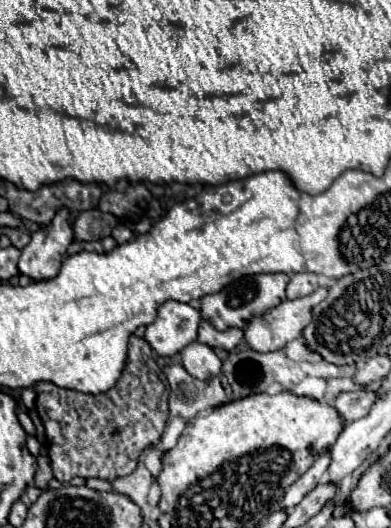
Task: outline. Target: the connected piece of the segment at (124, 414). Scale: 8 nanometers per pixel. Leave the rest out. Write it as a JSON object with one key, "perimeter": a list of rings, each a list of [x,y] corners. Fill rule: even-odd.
{"perimeter":[[[139,338],[129,340],[129,358],[119,382],[103,396],[81,394],[57,388],[55,384],[37,384],[37,412],[47,432],[47,452],[53,474],[59,482],[73,478],[117,480],[137,468],[137,460],[145,448],[159,444],[161,432],[169,418],[169,388],[145,364]],[[121,428],[121,436],[113,436]]]}

